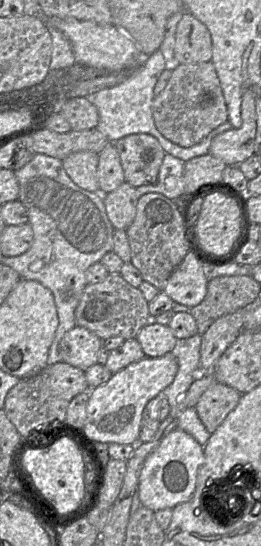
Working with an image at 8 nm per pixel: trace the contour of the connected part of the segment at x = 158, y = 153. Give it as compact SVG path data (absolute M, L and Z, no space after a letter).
M131 134L113 142L125 181L134 188L154 184L166 152L149 134Z

